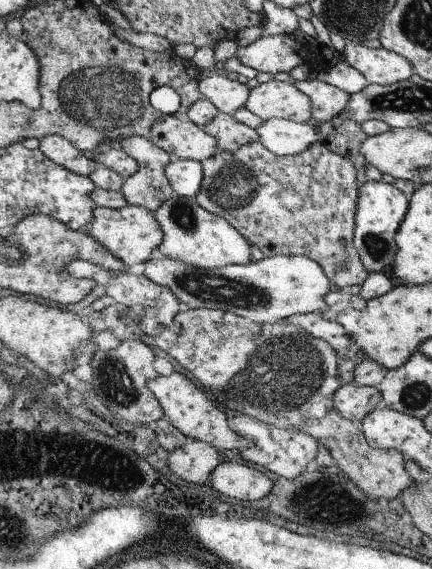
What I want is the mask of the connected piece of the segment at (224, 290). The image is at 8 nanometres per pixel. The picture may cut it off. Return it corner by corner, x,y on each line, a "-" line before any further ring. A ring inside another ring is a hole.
156,249
144,263
144,276
169,288
190,309
220,309
271,325
286,322
294,315
328,312
325,296
331,292
332,283
315,260
302,255
278,255
249,265
199,269
164,256
160,249

